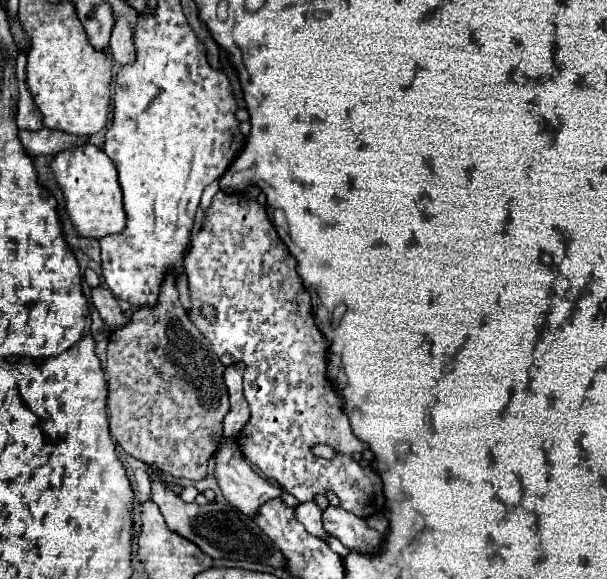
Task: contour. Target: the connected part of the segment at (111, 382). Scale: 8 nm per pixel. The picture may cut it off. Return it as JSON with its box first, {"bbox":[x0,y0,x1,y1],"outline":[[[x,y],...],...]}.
{"bbox":[106,272,230,482],"outline":[[[172,272],[164,278],[156,304],[138,308],[126,326],[110,334],[106,374],[110,434],[114,440],[118,440],[128,454],[144,460],[148,466],[156,466],[164,474],[190,478],[194,482],[202,480],[214,452],[210,436],[222,434],[222,418],[230,408],[228,392],[222,380],[224,364],[212,352],[208,338],[198,332],[182,308],[176,290],[176,276]]]}

